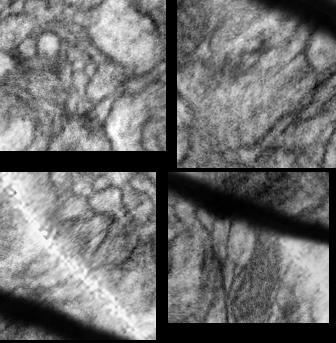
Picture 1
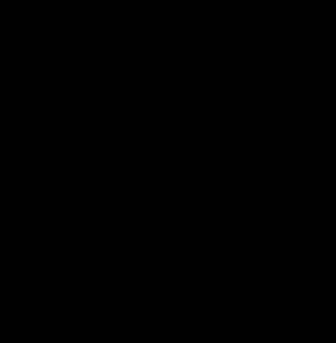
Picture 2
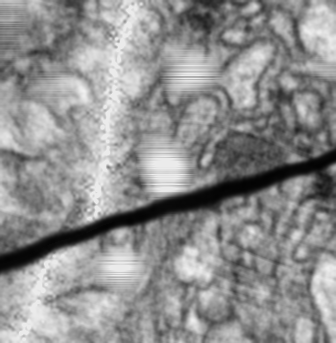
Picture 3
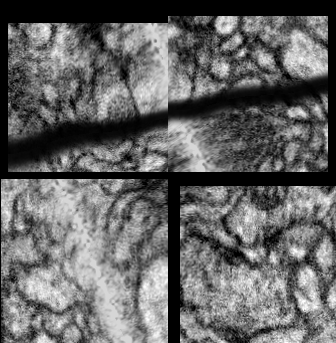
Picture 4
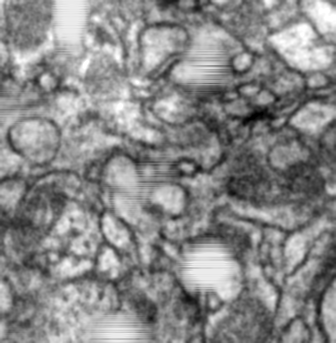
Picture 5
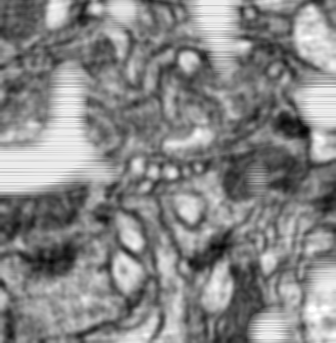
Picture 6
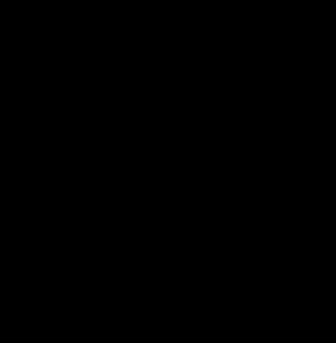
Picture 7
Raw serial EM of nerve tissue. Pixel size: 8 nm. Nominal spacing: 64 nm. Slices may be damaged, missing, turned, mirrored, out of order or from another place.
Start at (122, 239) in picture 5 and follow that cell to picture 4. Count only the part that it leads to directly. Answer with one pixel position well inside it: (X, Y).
(327, 257)

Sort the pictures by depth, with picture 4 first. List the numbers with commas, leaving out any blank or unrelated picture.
4, 3, 6, 1, 5

